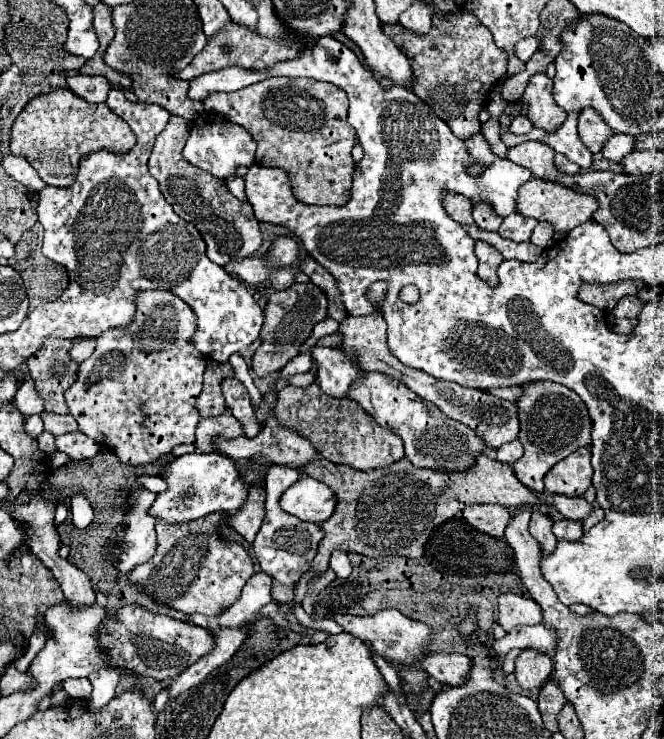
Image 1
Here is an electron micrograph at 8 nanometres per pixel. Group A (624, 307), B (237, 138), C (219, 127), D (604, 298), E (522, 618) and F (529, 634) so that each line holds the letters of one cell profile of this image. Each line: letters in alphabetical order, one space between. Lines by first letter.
A
B C
D
E
F

